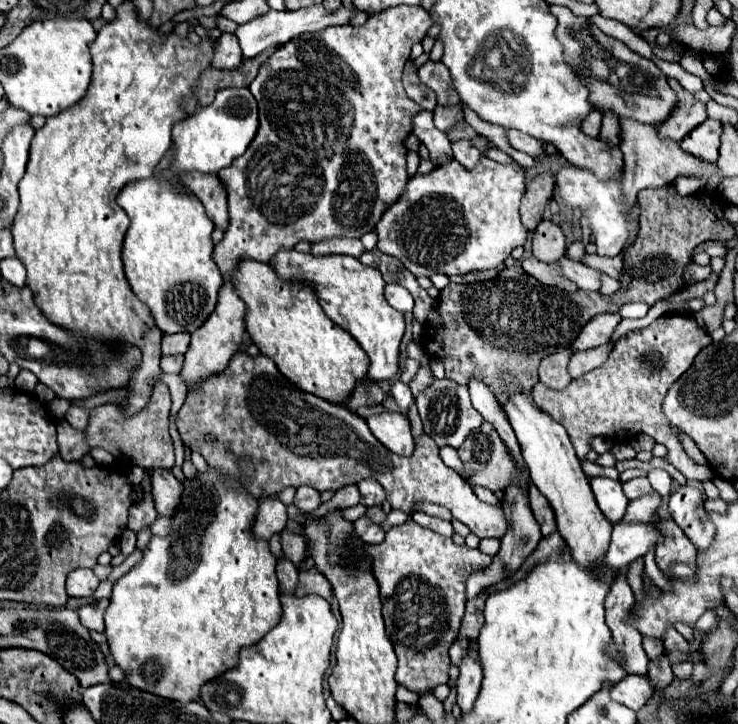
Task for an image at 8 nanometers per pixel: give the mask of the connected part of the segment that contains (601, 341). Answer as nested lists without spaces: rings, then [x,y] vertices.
[[[619,313],[597,315],[597,319],[591,319],[583,327],[583,331],[577,337],[577,341],[573,343],[573,347],[577,351],[583,351],[583,349],[593,349],[593,347],[605,345],[611,339],[611,335],[613,335],[615,327],[619,325],[619,321],[621,321],[621,315]]]

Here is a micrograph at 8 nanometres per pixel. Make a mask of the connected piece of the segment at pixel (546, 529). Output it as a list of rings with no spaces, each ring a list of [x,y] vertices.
[[[531,483],[531,489],[529,489],[529,503],[531,503],[531,511],[541,527],[541,533],[543,537],[545,535],[551,535],[555,529],[557,529],[557,523],[555,523],[555,513],[549,505],[549,501],[545,499],[545,495],[541,495],[541,491]]]

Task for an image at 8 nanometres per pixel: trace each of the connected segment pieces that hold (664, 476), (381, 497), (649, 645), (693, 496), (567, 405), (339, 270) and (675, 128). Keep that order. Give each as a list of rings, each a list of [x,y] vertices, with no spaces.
[[[651,469],[651,471],[647,473],[647,479],[649,479],[651,487],[653,487],[659,495],[667,495],[667,493],[669,493],[669,489],[671,489],[671,477],[669,477],[667,471],[663,471],[663,469]]]
[[[361,479],[361,483],[357,483],[357,487],[361,493],[363,505],[373,507],[373,505],[381,505],[385,501],[385,491],[375,479]]]
[[[643,639],[643,649],[645,649],[649,659],[659,659],[665,653],[663,645],[659,641],[655,641],[655,639]]]
[[[679,487],[669,499],[669,513],[697,549],[705,549],[711,543],[715,535],[713,523],[705,517],[703,493],[697,487]]]
[[[663,315],[643,331],[631,331],[623,335],[601,367],[589,371],[569,387],[553,391],[539,381],[531,389],[533,401],[569,431],[571,443],[581,461],[587,459],[593,437],[621,439],[625,435],[631,437],[643,431],[669,449],[665,459],[671,461],[687,479],[707,481],[713,477],[713,471],[709,465],[697,465],[685,453],[679,435],[661,411],[661,403],[669,387],[691,367],[695,355],[709,343],[713,343],[711,335],[705,333],[693,317]]]
[[[279,251],[271,259],[271,265],[281,279],[313,283],[317,295],[321,295],[321,307],[327,317],[351,333],[361,349],[369,355],[369,379],[385,381],[399,373],[399,345],[405,333],[405,317],[401,311],[389,307],[385,299],[385,281],[377,269],[367,267],[359,259],[347,255],[315,257],[311,253],[297,251]]]
[[[669,79],[669,85],[677,93],[679,105],[673,111],[673,115],[657,127],[657,131],[661,131],[663,137],[681,141],[691,129],[695,129],[697,125],[701,125],[707,119],[707,111],[705,111],[705,103],[697,101],[693,97],[693,93],[683,89],[677,79]]]

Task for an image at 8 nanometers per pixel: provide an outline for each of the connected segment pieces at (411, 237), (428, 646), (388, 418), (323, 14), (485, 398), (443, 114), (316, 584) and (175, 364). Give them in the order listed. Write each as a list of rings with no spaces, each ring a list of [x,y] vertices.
[[[483,157],[471,171],[463,169],[457,161],[449,161],[443,167],[435,167],[429,175],[417,173],[409,179],[407,189],[399,201],[393,203],[381,217],[381,223],[377,223],[377,249],[397,257],[415,277],[431,277],[433,273],[451,277],[469,271],[495,269],[503,265],[515,247],[525,245],[527,241],[529,231],[525,231],[525,225],[519,217],[519,203],[523,193],[525,171],[517,169],[515,165],[501,165],[487,157]]]
[[[413,519],[403,525],[395,525],[387,531],[385,541],[379,545],[367,545],[367,553],[373,557],[373,571],[381,587],[383,619],[387,627],[387,637],[391,639],[399,667],[395,673],[397,683],[415,693],[431,691],[435,685],[449,681],[449,647],[459,635],[461,619],[465,613],[465,579],[475,571],[487,567],[493,557],[471,549],[467,545],[455,545],[451,539],[417,525]]]
[[[383,411],[379,415],[371,415],[367,419],[371,433],[393,453],[401,457],[409,457],[413,453],[413,437],[409,429],[409,421],[403,413]]]
[[[311,5],[311,7],[303,7],[297,11],[269,11],[263,17],[257,17],[245,25],[239,25],[235,35],[239,39],[239,45],[243,49],[243,57],[245,59],[253,59],[255,55],[263,53],[265,49],[273,49],[273,47],[281,47],[283,43],[291,41],[293,37],[301,35],[301,33],[313,33],[313,31],[321,31],[329,25],[345,25],[351,19],[351,11],[341,7],[337,13],[329,13],[325,11],[323,5]]]
[[[469,379],[469,391],[471,391],[473,407],[483,415],[485,421],[489,421],[497,429],[497,433],[501,435],[501,439],[505,441],[505,445],[513,453],[513,459],[517,459],[517,463],[523,465],[523,457],[521,457],[519,443],[515,439],[515,433],[513,433],[501,405],[499,405],[497,397],[493,395],[493,391],[489,391],[489,387],[485,387],[485,383],[481,383],[477,379]]]
[[[455,105],[455,107],[435,107],[435,125],[439,131],[451,131],[457,123],[465,123],[465,115],[463,115],[463,107]]]
[[[309,569],[309,571],[301,571],[299,573],[299,585],[295,589],[295,595],[297,597],[305,597],[305,595],[317,595],[321,593],[327,601],[333,599],[333,587],[327,583],[327,579],[317,573],[315,569]]]
[[[167,355],[161,357],[161,371],[165,373],[179,373],[183,369],[183,355]]]

